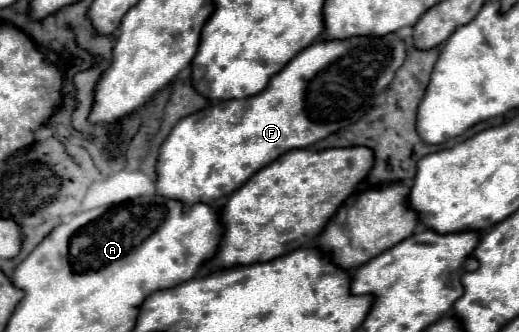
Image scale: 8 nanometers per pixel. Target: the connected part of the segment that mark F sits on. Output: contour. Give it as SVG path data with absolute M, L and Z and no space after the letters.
M395 32L385 36L353 36L347 40L317 40L301 50L289 68L273 76L273 82L255 96L243 100L219 100L183 120L171 130L157 158L157 194L185 204L213 204L215 200L233 194L255 172L277 160L281 154L307 148L317 140L357 122L367 114L369 106L393 82L397 70L407 60L407 44Z

